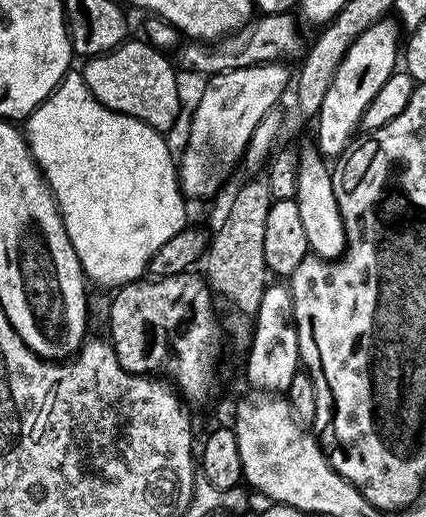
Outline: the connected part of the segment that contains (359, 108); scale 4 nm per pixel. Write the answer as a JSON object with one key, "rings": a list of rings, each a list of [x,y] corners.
{"rings":[[[384,19],[361,31],[361,35],[357,35],[357,39],[349,47],[349,51],[345,51],[345,59],[341,59],[333,75],[333,81],[325,91],[321,111],[313,125],[316,141],[314,144],[324,158],[338,159],[344,153],[360,128],[365,107],[369,107],[377,91],[381,91],[385,79],[389,79],[389,75],[396,72],[395,60],[398,57],[400,60],[401,57],[399,33],[401,34],[400,26],[394,20]]]}

